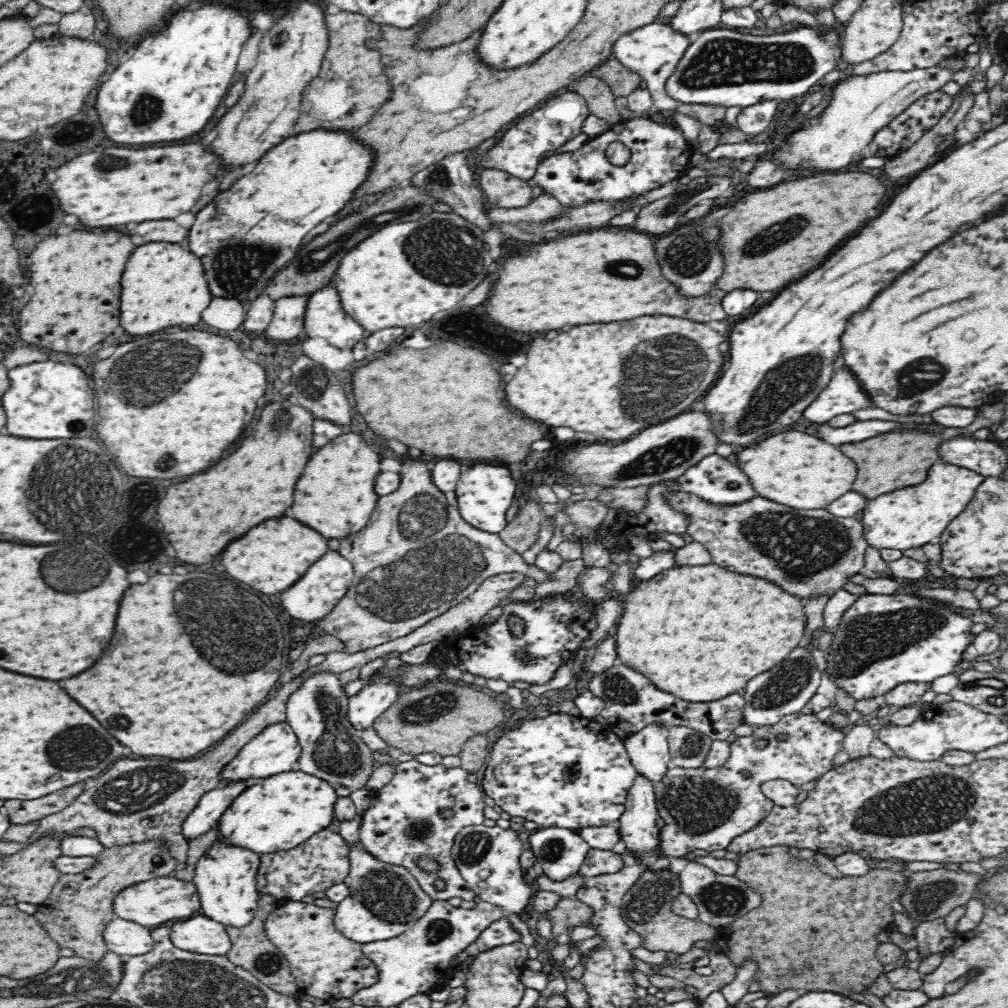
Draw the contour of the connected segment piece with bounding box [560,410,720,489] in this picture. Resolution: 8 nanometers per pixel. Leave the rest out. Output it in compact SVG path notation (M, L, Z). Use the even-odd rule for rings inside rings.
M698 410L698 412L680 414L658 426L650 426L640 434L636 434L632 440L626 439L624 444L615 446L590 444L576 448L560 462L560 467L569 478L572 478L568 480L568 486L580 484L607 486L611 489L646 486L684 475L700 460L714 455L719 444L718 435L714 433L712 415L706 414L704 410Z

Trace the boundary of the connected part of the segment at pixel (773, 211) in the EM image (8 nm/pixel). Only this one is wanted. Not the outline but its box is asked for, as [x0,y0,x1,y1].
[716,172,886,293]

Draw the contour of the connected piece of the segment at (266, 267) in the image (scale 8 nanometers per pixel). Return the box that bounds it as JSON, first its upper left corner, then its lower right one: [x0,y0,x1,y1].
[190,128,372,302]

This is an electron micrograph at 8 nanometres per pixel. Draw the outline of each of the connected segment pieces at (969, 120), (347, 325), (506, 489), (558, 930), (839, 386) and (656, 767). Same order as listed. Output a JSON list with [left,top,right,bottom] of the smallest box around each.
[[963,90,1005,140],[304,282,364,351],[455,464,516,534],[540,897,593,944],[804,365,870,422],[624,722,671,783]]

